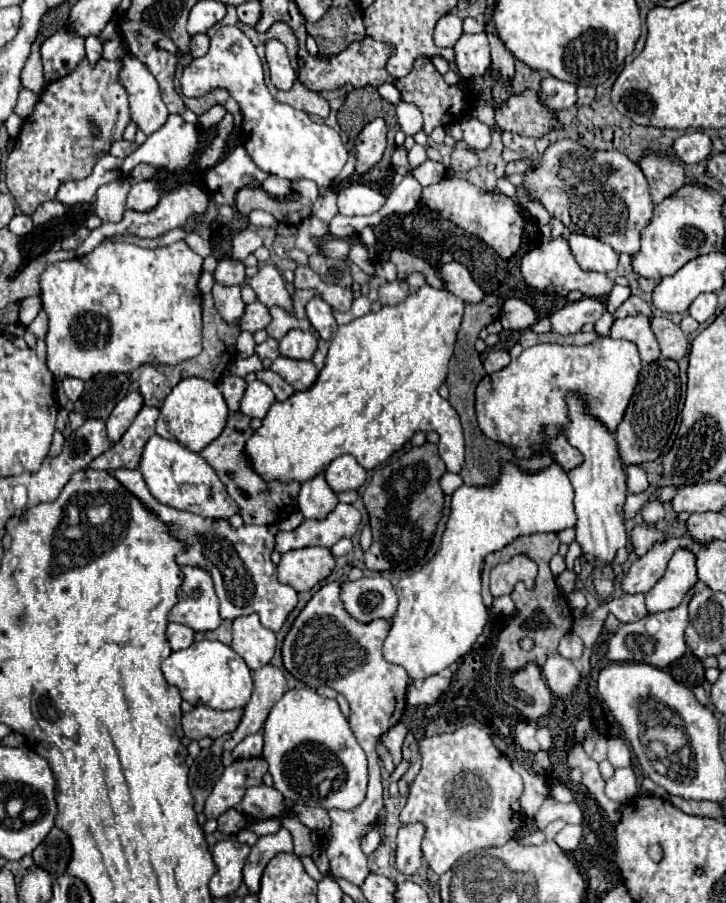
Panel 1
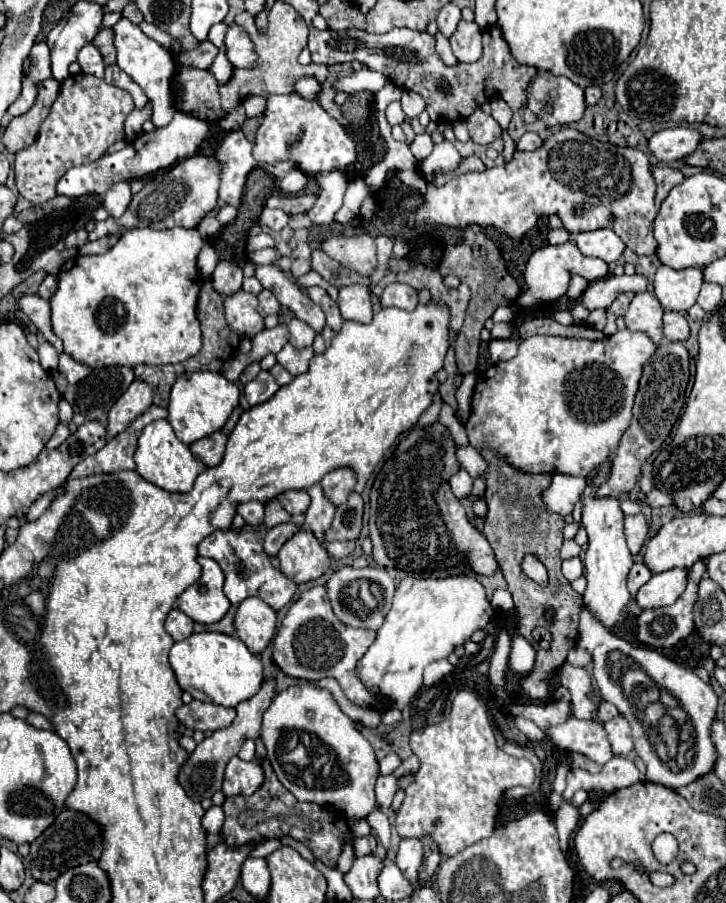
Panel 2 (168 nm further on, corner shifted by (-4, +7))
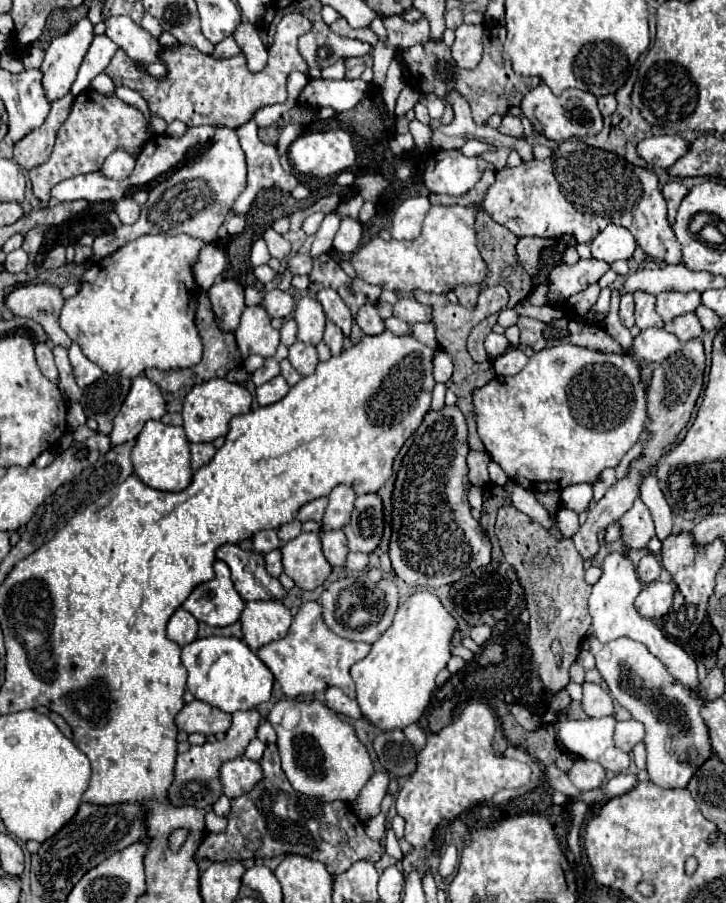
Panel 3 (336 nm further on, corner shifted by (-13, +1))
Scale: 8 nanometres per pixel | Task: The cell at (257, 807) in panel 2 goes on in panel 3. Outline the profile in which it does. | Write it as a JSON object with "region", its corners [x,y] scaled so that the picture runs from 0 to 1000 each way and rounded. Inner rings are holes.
{"region":[[[368,825],[365,827],[365,834],[357,843],[360,852],[362,852],[362,863],[337,880],[326,883],[326,885],[318,885],[318,900],[313,903],[313,918],[302,925],[282,925],[280,934],[274,936],[271,945],[269,945],[269,953],[277,953],[277,951],[288,951],[288,953],[337,953],[337,951],[373,951],[373,949],[382,949],[382,947],[417,947],[417,949],[426,949],[426,951],[434,951],[434,953],[442,953],[450,965],[456,969],[464,969],[464,967],[472,967],[478,965],[489,953],[508,953],[508,956],[517,956],[525,951],[528,947],[528,938],[522,931],[514,931],[503,925],[503,918],[500,918],[500,909],[489,903],[489,898],[475,891],[475,887],[437,887],[431,883],[420,883],[417,878],[409,878],[390,852],[387,852],[387,843],[384,843],[384,834],[382,834],[382,827],[379,825]]]}

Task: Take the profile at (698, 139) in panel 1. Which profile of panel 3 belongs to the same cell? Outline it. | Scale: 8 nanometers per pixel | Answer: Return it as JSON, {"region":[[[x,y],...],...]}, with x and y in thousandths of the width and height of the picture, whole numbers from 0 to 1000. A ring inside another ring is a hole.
{"region":[[[902,150],[877,158],[877,172],[902,185],[924,185],[938,172],[944,172],[949,158],[935,150]]]}

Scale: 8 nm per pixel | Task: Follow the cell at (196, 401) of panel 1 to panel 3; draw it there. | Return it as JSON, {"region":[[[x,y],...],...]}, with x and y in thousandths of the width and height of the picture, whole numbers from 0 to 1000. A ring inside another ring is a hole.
{"region":[[[291,420],[285,424],[269,426],[252,446],[252,475],[258,480],[260,488],[277,488],[288,491],[299,484],[310,484],[315,477],[315,466],[324,460],[343,457],[348,449],[346,435],[326,424],[315,424],[313,420]]]}

